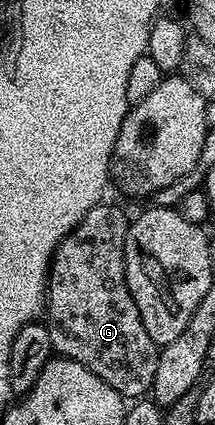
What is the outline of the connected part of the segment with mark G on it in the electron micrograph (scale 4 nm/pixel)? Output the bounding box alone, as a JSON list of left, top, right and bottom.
[46,201,160,401]

